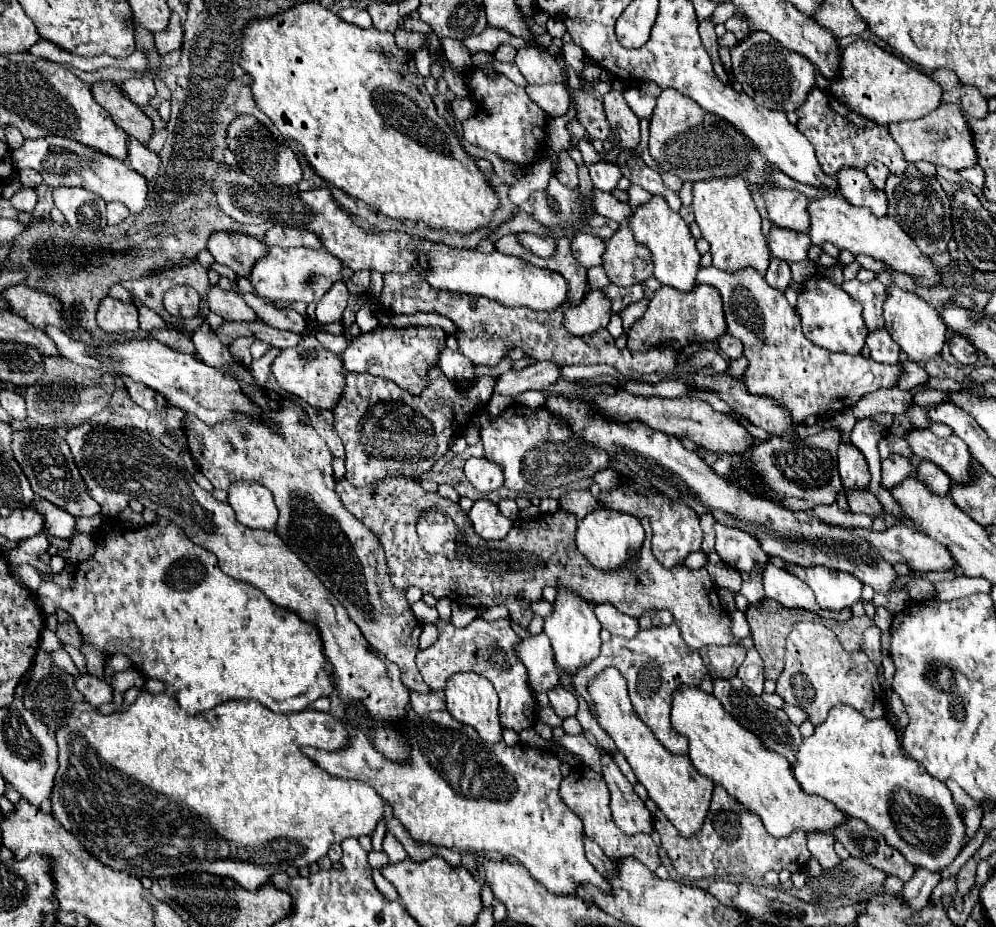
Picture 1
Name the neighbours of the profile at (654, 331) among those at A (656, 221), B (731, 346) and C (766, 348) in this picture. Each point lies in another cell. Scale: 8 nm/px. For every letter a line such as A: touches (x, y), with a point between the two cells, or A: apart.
A: touches (678, 289)
B: touches (719, 337)
C: touches (721, 301)

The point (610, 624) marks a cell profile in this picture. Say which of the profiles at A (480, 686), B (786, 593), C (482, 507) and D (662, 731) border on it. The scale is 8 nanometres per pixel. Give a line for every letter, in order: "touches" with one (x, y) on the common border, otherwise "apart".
A: apart
B: apart
C: apart
D: touches (626, 638)

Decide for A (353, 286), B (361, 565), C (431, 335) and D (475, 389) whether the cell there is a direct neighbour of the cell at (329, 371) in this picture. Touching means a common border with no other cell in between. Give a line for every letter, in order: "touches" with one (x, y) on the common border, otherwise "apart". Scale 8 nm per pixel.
A: apart
B: touches (298, 400)
C: touches (342, 364)
D: touches (341, 392)

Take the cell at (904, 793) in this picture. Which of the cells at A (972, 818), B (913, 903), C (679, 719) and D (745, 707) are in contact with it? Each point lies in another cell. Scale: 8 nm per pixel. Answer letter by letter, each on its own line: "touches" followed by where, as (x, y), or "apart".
A: touches (959, 807)
B: touches (928, 869)
C: touches (815, 795)
D: touches (797, 750)

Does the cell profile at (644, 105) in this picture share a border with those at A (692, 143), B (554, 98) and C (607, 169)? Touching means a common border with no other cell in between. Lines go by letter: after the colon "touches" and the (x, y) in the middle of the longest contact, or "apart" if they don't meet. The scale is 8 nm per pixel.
A: touches (654, 108)
B: apart
C: apart

